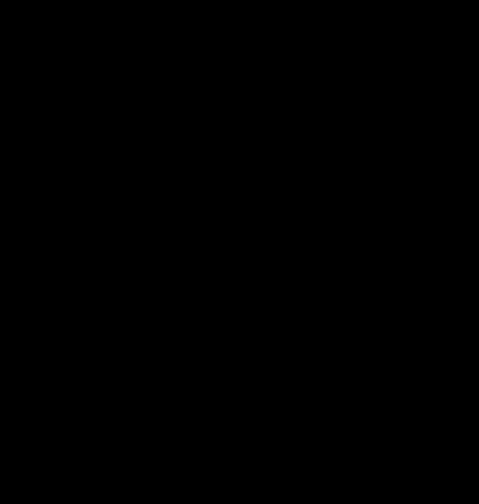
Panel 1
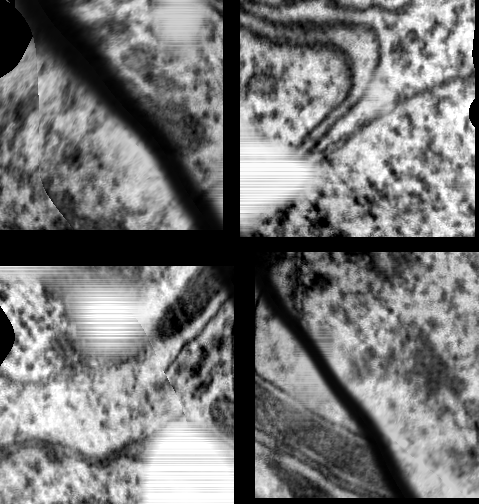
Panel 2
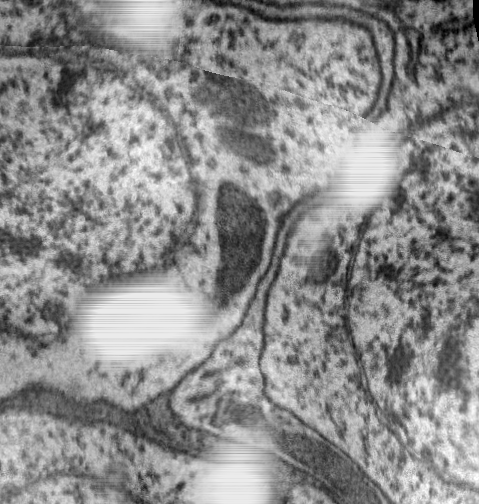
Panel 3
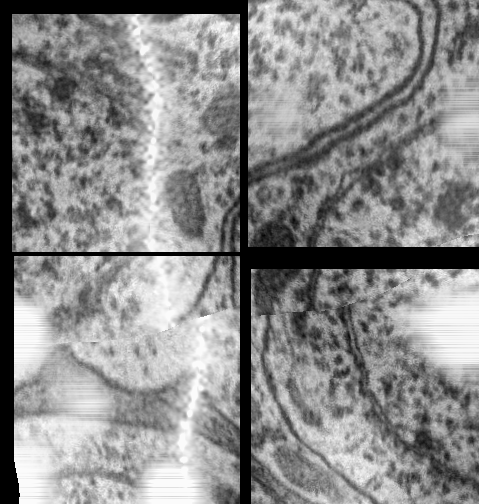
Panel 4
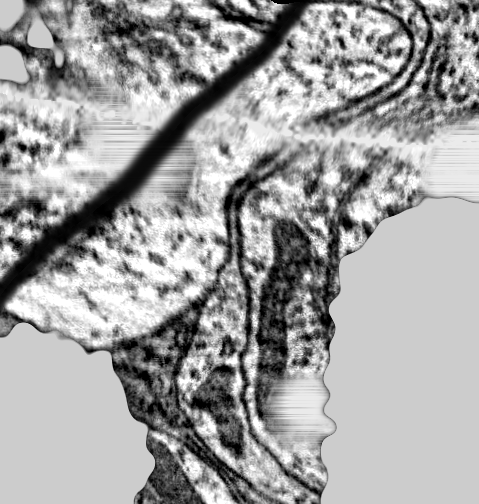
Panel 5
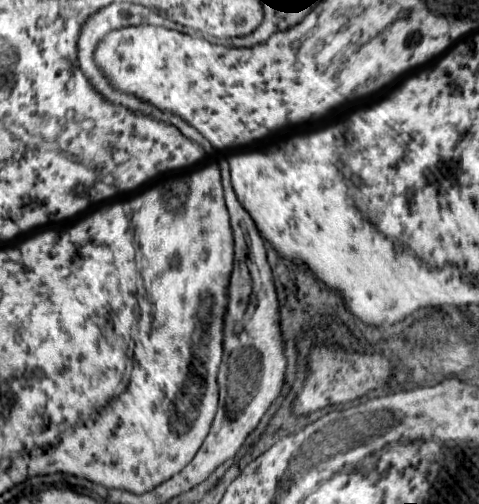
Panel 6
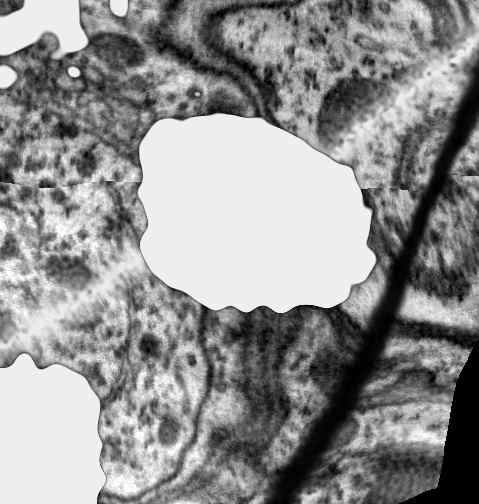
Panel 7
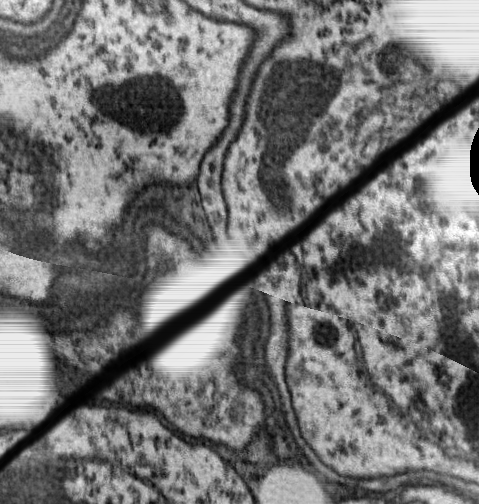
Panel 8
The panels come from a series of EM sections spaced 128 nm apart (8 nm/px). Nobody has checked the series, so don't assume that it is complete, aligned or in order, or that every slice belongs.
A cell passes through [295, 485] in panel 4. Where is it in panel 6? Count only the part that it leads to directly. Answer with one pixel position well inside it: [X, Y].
[250, 380]

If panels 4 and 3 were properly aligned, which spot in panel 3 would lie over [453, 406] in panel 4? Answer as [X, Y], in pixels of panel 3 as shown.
[439, 396]

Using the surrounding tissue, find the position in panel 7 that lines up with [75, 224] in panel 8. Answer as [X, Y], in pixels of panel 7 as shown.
[382, 229]

